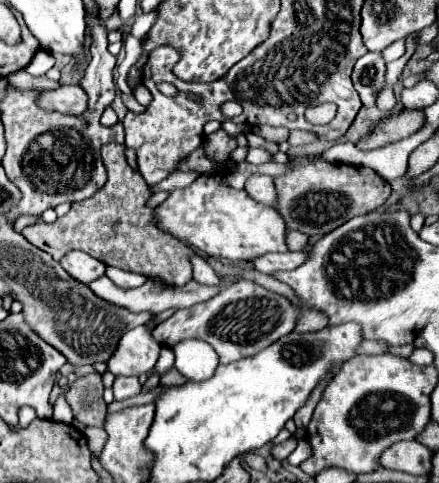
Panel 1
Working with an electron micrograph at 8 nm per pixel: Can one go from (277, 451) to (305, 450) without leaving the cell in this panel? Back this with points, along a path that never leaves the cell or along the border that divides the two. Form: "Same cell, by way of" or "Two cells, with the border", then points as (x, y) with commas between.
Two cells, with the border (286, 459), (288, 458), (288, 456), (290, 456), (290, 454), (292, 454), (292, 452), (294, 452), (296, 446), (298, 446), (298, 440)

